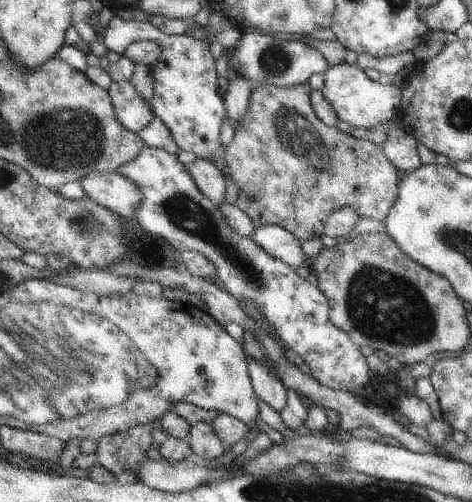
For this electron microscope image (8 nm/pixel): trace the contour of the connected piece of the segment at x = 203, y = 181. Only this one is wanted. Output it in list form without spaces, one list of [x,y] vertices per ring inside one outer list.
[[[197,158],[190,167],[191,176],[198,189],[210,201],[219,205],[227,199],[226,180],[222,176],[222,172],[216,164],[210,160]]]

